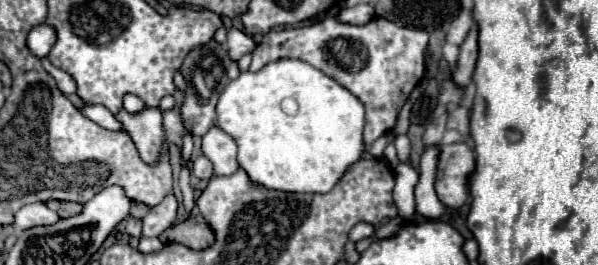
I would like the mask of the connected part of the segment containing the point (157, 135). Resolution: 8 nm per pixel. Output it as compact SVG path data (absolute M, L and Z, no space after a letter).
M146 108L140 114L128 114L126 110L122 110L116 118L126 124L126 130L134 140L140 158L146 164L158 164L162 158L162 146L166 142L162 112L158 108Z

